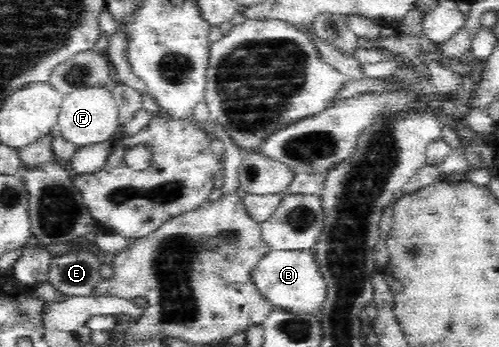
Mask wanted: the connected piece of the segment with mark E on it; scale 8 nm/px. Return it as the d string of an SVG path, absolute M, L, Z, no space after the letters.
M78 244L74 246L74 251L51 257L48 282L68 297L92 295L98 283L103 281L99 273L103 261L93 252L80 249Z

